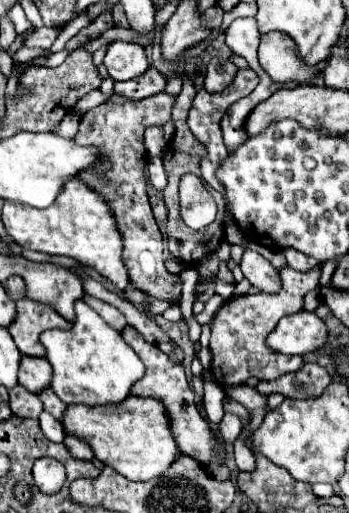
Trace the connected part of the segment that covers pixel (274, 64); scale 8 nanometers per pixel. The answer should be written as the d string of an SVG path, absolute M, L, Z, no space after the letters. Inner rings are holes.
M264 33L258 47L258 61L262 69L278 83L298 81L308 83L316 75L316 67L306 67L296 55L296 45L286 33Z

